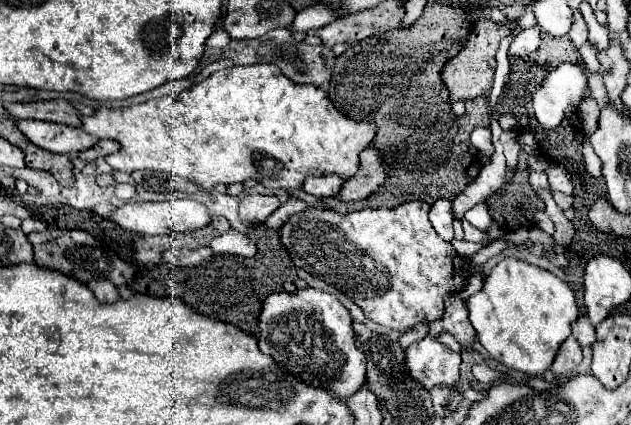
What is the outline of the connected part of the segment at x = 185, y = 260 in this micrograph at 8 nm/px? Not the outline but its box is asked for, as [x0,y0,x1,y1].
[166,246,214,266]

